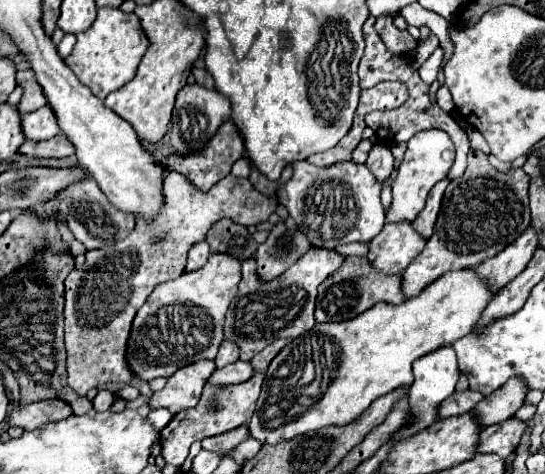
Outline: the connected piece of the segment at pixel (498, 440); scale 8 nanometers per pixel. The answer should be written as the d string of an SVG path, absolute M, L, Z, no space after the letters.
M508 418L508 422L498 422L496 426L488 426L488 430L480 432L480 440L476 446L476 452L480 454L498 454L502 458L506 458L508 454L512 454L524 434L526 424L516 420L516 418Z

